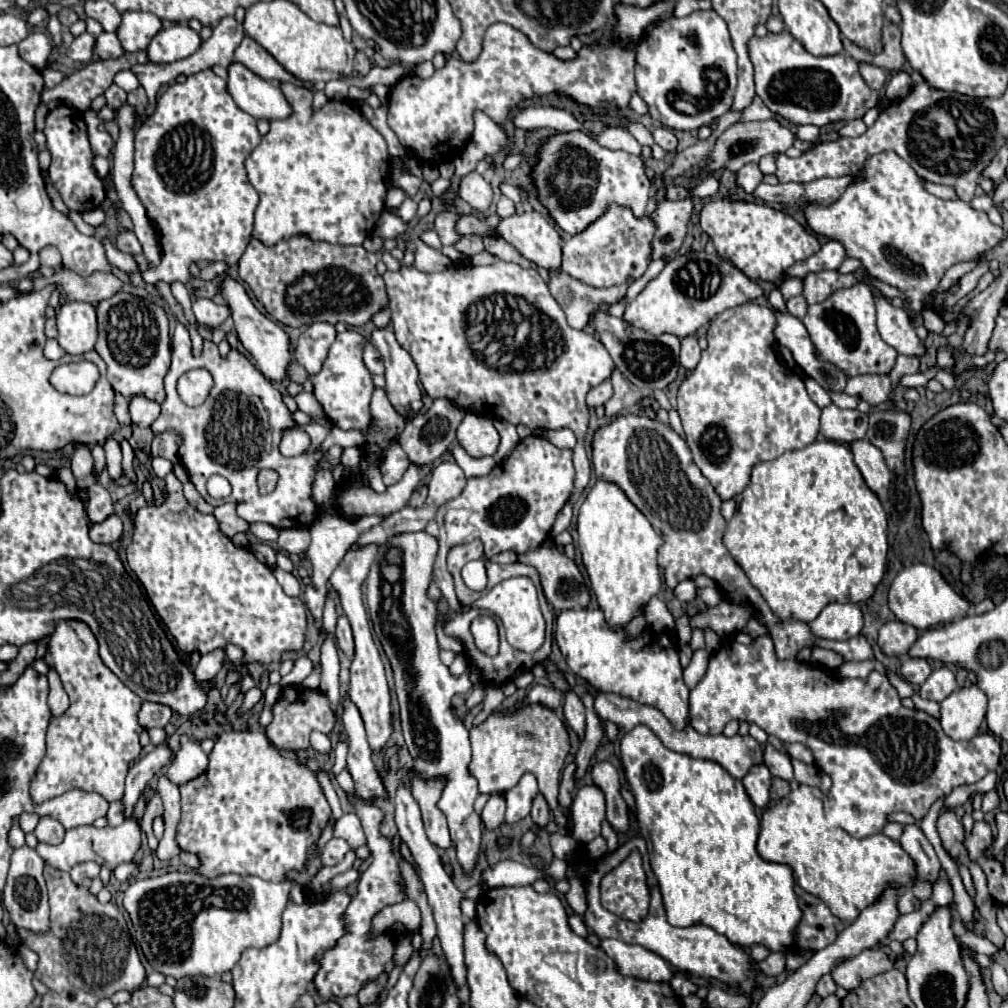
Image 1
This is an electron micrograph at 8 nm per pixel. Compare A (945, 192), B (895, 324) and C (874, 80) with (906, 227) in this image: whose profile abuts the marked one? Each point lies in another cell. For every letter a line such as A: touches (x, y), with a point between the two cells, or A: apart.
A: touches (935, 195)
B: touches (911, 323)
C: apart

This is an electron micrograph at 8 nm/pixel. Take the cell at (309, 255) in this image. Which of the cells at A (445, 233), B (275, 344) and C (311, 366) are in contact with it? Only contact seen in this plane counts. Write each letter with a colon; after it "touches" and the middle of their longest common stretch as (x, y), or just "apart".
A: apart
B: touches (271, 317)
C: touches (319, 321)

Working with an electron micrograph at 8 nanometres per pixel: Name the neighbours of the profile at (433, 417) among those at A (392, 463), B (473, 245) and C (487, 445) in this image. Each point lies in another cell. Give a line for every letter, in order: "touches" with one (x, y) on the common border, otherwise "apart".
A: touches (404, 450)
B: apart
C: touches (458, 426)

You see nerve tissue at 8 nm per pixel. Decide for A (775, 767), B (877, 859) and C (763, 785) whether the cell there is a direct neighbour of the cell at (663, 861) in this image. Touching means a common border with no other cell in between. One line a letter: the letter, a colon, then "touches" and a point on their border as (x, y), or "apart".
A: apart
B: touches (773, 861)
C: touches (748, 795)

